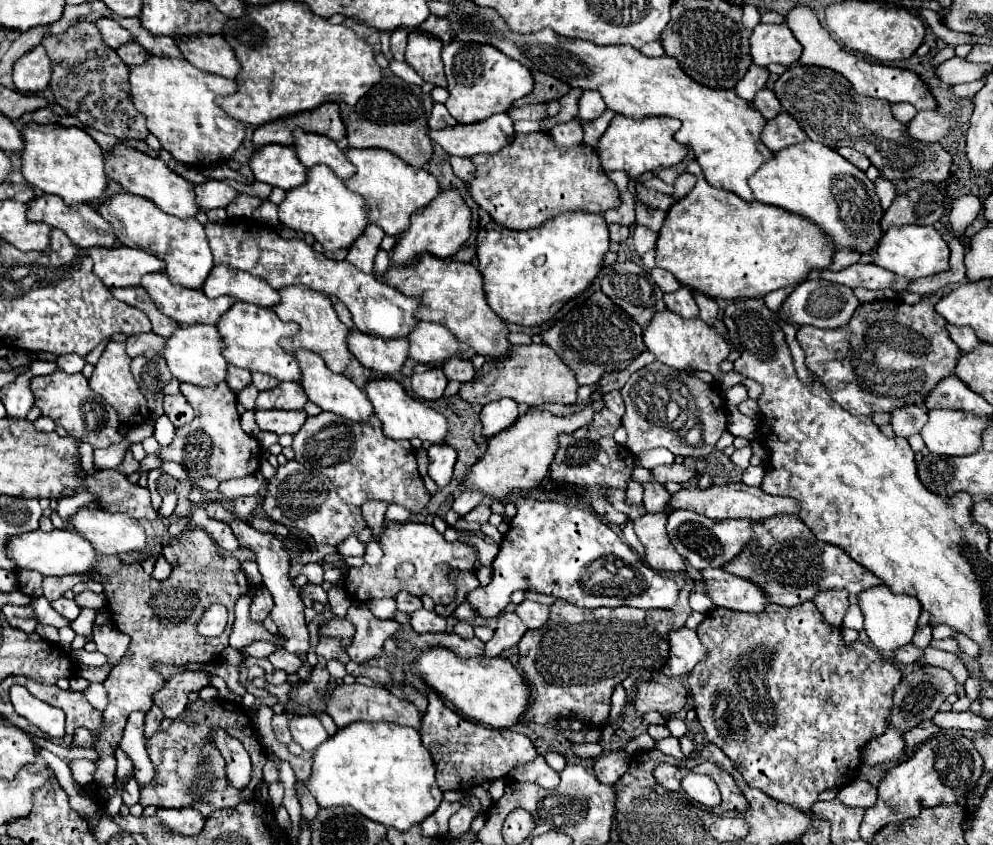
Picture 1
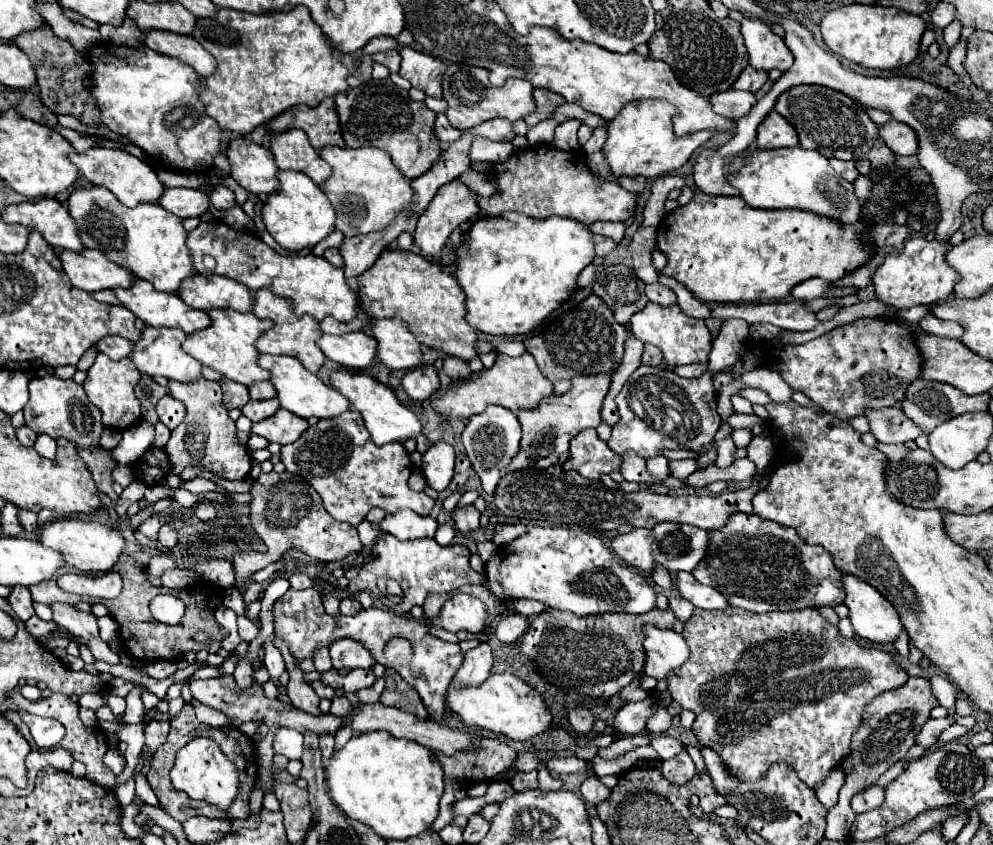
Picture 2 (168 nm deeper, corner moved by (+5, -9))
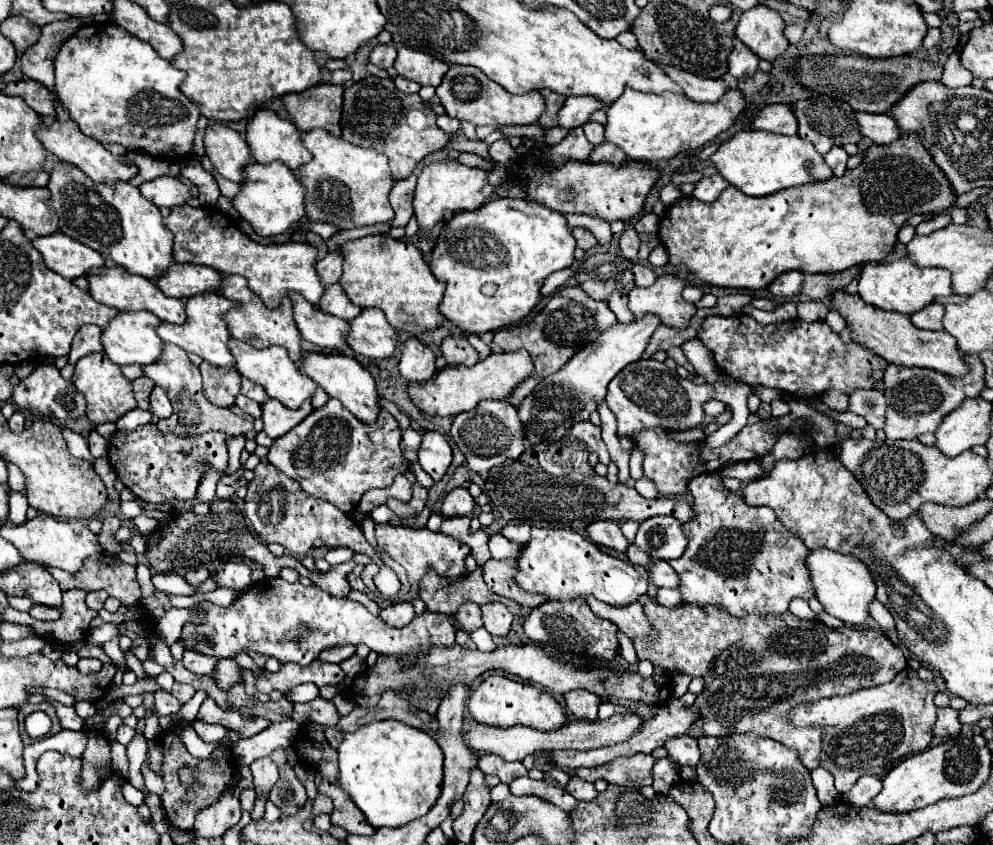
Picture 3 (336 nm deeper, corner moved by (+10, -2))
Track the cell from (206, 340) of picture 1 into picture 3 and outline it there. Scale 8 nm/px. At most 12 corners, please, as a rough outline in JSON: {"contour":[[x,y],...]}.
{"contour":[[121,311],[101,335],[117,365],[149,365],[163,355],[149,311]]}

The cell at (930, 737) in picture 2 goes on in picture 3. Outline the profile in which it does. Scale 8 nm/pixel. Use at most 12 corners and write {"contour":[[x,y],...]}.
{"contour":[[951,707],[937,711],[933,733],[949,737],[961,729],[957,711]]}

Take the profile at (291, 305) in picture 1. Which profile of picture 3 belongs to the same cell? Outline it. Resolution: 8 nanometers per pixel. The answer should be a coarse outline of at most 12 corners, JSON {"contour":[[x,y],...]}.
{"contour":[[225,275],[225,315],[235,339],[281,345],[299,363],[301,333],[291,299],[267,309],[245,277]]}

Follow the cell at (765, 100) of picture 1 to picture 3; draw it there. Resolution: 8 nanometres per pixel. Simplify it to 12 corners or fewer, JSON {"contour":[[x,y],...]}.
{"contour":[[675,67],[663,71],[691,101],[717,103],[731,89]]}

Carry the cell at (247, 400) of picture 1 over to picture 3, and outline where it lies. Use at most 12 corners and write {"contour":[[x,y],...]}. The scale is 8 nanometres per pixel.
{"contour":[[203,361],[203,395],[229,407],[239,395],[241,375],[235,369]]}

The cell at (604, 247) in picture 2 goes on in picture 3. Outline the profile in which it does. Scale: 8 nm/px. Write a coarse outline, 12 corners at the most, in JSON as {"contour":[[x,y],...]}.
{"contour":[[575,227],[573,237],[577,247],[589,251],[597,245],[593,233]]}

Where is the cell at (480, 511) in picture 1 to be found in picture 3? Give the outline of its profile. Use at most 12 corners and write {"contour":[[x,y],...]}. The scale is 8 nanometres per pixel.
{"contour":[[457,487],[443,499],[441,515],[459,517],[473,513],[473,497]]}

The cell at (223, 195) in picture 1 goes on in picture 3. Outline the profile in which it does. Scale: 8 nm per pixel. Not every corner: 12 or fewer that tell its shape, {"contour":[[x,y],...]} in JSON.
{"contour":[[175,177],[143,183],[141,195],[171,209],[191,199],[191,187]]}

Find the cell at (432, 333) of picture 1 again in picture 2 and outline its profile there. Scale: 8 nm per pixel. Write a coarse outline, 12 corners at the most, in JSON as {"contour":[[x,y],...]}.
{"contour":[[398,318],[370,322],[378,360],[392,370],[422,364],[422,344]]}

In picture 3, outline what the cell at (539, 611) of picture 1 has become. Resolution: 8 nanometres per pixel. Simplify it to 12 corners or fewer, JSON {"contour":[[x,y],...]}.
{"contour":[[503,603],[483,605],[483,627],[505,637],[513,615]]}

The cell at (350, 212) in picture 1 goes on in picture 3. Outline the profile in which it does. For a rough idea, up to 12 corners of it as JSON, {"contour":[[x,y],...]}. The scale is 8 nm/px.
{"contour":[[281,161],[245,167],[233,199],[257,235],[305,217],[305,185]]}

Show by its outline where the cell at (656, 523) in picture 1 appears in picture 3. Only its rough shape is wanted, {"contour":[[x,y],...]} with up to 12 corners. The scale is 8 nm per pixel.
{"contour":[[617,521],[587,527],[593,543],[621,555],[631,545]]}

